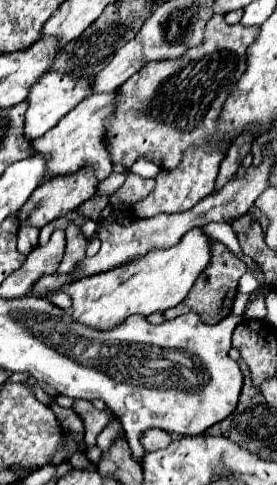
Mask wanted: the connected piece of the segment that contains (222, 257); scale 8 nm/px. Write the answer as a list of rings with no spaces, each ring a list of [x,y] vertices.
[[[214,240],[212,242],[212,262],[202,272],[202,276],[196,280],[196,284],[190,290],[190,294],[186,296],[186,300],[182,300],[178,306],[166,310],[164,318],[170,320],[170,318],[176,318],[176,316],[186,314],[186,312],[196,312],[198,316],[202,316],[202,322],[218,324],[222,318],[226,318],[232,312],[232,302],[234,302],[234,296],[236,296],[238,280],[246,270],[248,270],[246,264],[236,254],[232,254],[222,242]]]

